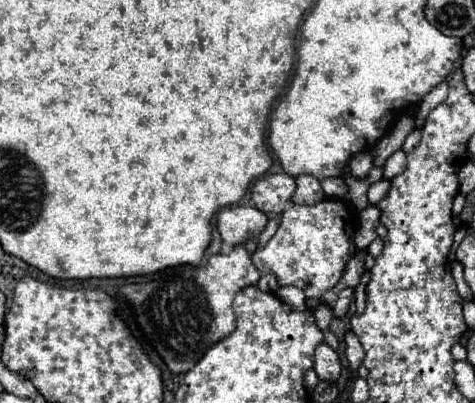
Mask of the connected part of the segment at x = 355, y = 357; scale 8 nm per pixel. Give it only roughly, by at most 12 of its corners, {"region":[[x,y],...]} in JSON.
{"region":[[350,330],[344,334],[346,358],[356,378],[364,360],[360,338]]}

